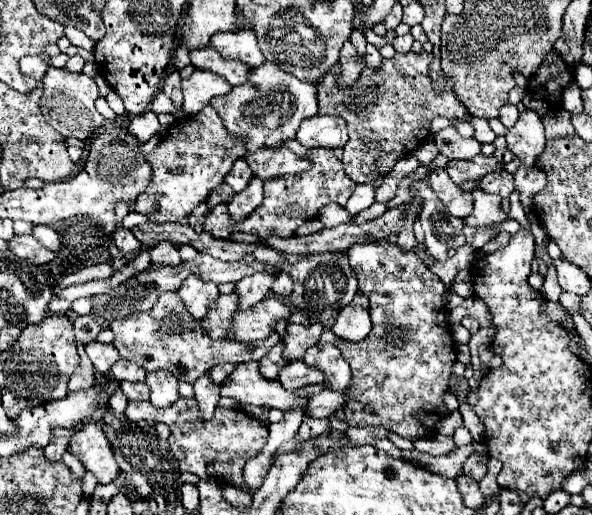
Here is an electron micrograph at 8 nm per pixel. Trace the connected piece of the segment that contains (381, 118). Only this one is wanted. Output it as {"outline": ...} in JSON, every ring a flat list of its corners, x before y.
{"outline":[[396,52,392,58,384,58,378,70,372,70,368,64,364,64,364,72,360,72,360,80,356,80,352,88,336,88,336,72,340,72,336,66,318,84,318,114,334,114,346,120,350,140,344,146,342,164,350,180,366,182,374,174,374,162,384,154,394,152,402,158,420,148,430,134,432,118,468,118,468,110,456,100,452,90,444,94,432,92,428,78,430,62,430,52]]}

